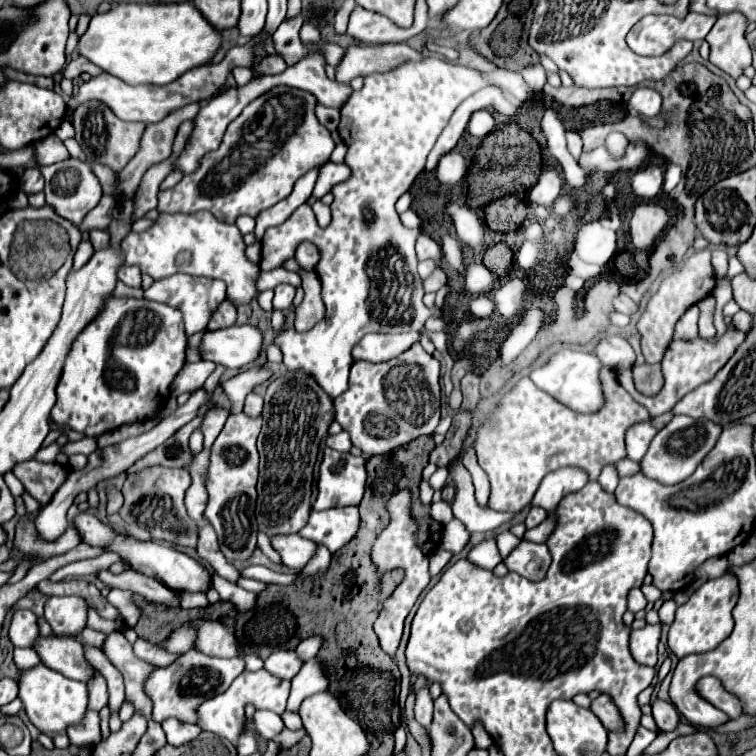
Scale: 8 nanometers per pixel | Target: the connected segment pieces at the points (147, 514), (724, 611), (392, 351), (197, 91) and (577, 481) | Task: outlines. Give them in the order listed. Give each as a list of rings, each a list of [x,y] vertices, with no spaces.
[[[154,465],[130,473],[122,487],[124,505],[120,509],[120,517],[126,523],[134,523],[142,529],[146,527],[154,541],[168,541],[172,545],[196,549],[196,537],[200,533],[200,527],[194,519],[188,517],[184,507],[184,493],[188,487],[190,487],[190,473],[188,471],[182,473],[182,469],[168,469]]]
[[[726,571],[722,577],[708,579],[702,583],[690,599],[676,609],[676,617],[668,631],[668,647],[678,657],[686,657],[690,653],[706,653],[716,649],[734,629],[732,609],[738,601],[738,579],[732,571]]]
[[[410,331],[410,333],[400,333],[400,335],[386,335],[386,333],[368,333],[362,337],[360,343],[354,345],[352,357],[354,361],[366,359],[372,363],[388,361],[406,349],[410,349],[412,343],[420,341],[420,333]]]
[[[262,29],[256,37],[252,37],[248,43],[244,46],[236,46],[230,49],[222,60],[222,63],[218,65],[202,65],[202,67],[196,67],[196,69],[190,69],[188,73],[180,75],[176,81],[168,83],[168,85],[128,85],[124,81],[120,81],[118,77],[114,75],[108,75],[108,73],[100,73],[96,77],[92,77],[90,81],[84,81],[78,89],[78,95],[72,95],[70,101],[68,101],[68,107],[70,109],[76,109],[78,105],[82,105],[84,101],[102,101],[104,105],[108,105],[118,119],[122,121],[140,121],[140,123],[158,123],[162,121],[166,115],[170,115],[172,111],[188,105],[188,103],[194,103],[194,101],[204,101],[208,97],[214,97],[222,87],[224,87],[224,81],[226,81],[226,75],[228,71],[236,66],[250,67],[254,59],[254,47],[256,45],[262,45],[268,55],[274,55],[276,49],[274,49],[274,43],[270,39],[270,35]]]
[[[566,467],[566,469],[558,469],[554,473],[548,473],[538,491],[534,493],[530,505],[542,507],[548,513],[552,513],[556,509],[556,505],[560,503],[562,497],[566,497],[566,493],[576,493],[580,491],[584,485],[588,483],[588,477],[584,471],[574,469],[574,467]]]

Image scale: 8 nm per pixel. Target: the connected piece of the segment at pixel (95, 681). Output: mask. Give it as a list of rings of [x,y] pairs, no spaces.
[[[94,671],[94,675],[88,679],[88,709],[100,711],[108,703],[108,687],[106,679]]]

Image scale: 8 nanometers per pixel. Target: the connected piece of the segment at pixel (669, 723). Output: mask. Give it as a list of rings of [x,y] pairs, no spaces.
[[[656,701],[652,705],[652,709],[654,709],[654,719],[656,719],[660,731],[672,731],[672,729],[676,729],[676,725],[678,725],[678,713],[676,713],[676,709],[672,705],[668,705],[664,701]]]

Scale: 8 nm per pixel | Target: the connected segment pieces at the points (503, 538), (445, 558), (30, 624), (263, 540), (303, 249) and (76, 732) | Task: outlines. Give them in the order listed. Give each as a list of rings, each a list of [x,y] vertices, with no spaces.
[[[509,531],[496,535],[496,544],[502,559],[505,559],[520,542],[521,539]]]
[[[437,549],[431,553],[429,553],[429,572],[430,575],[438,575],[444,567],[450,561],[450,557],[452,557],[452,553],[450,551],[445,551],[442,549]]]
[[[14,611],[8,637],[14,647],[30,647],[38,637],[38,623],[32,611]]]
[[[258,532],[257,546],[263,551],[263,553],[275,564],[282,563],[281,557],[274,551],[271,546],[270,538],[262,532]]]
[[[302,241],[298,247],[296,247],[296,261],[300,267],[308,269],[308,271],[314,271],[316,263],[320,261],[320,253],[316,249],[316,245],[312,245],[310,241]]]
[[[86,711],[86,715],[78,721],[78,723],[72,723],[66,727],[66,733],[72,741],[72,745],[78,745],[82,747],[84,743],[88,745],[96,745],[98,739],[100,739],[100,713],[94,713],[94,711]]]

